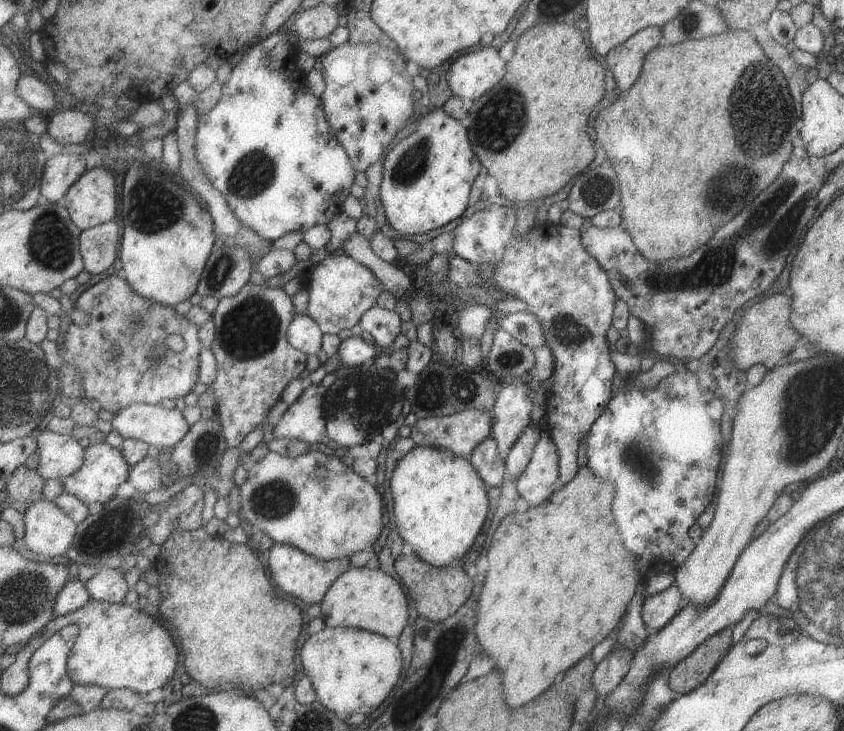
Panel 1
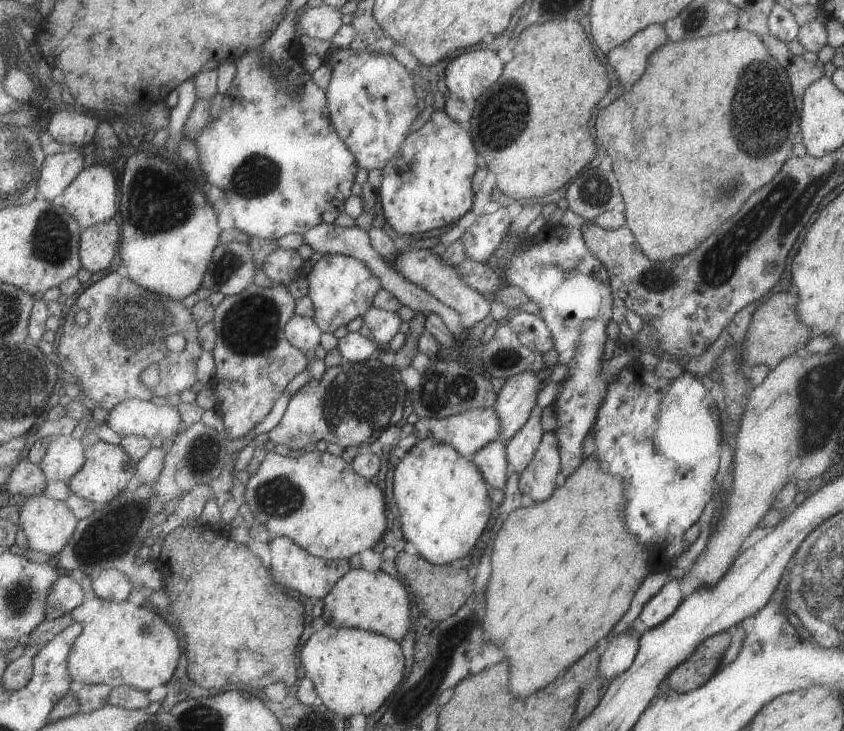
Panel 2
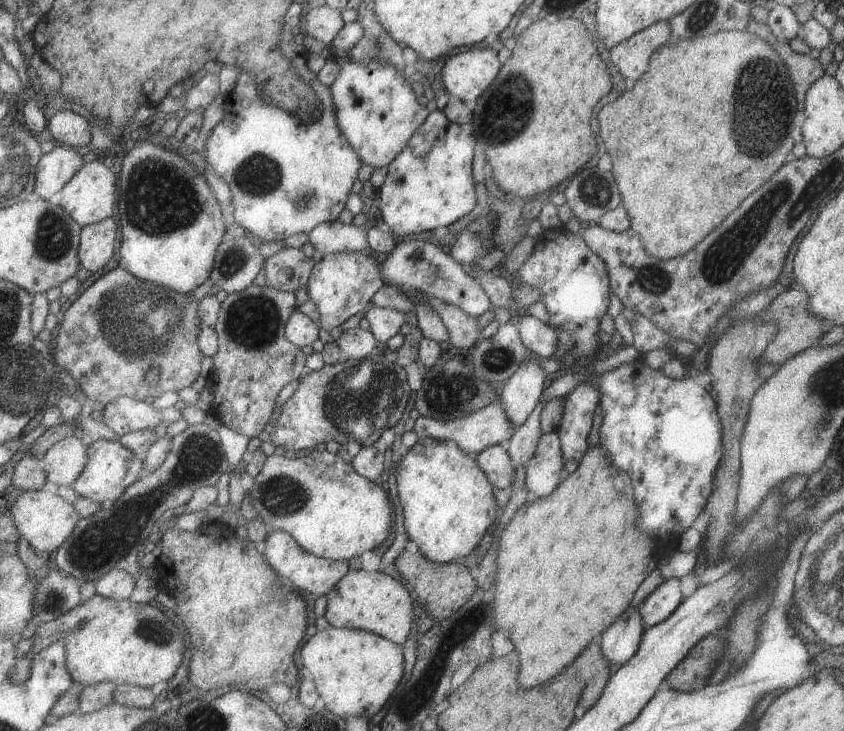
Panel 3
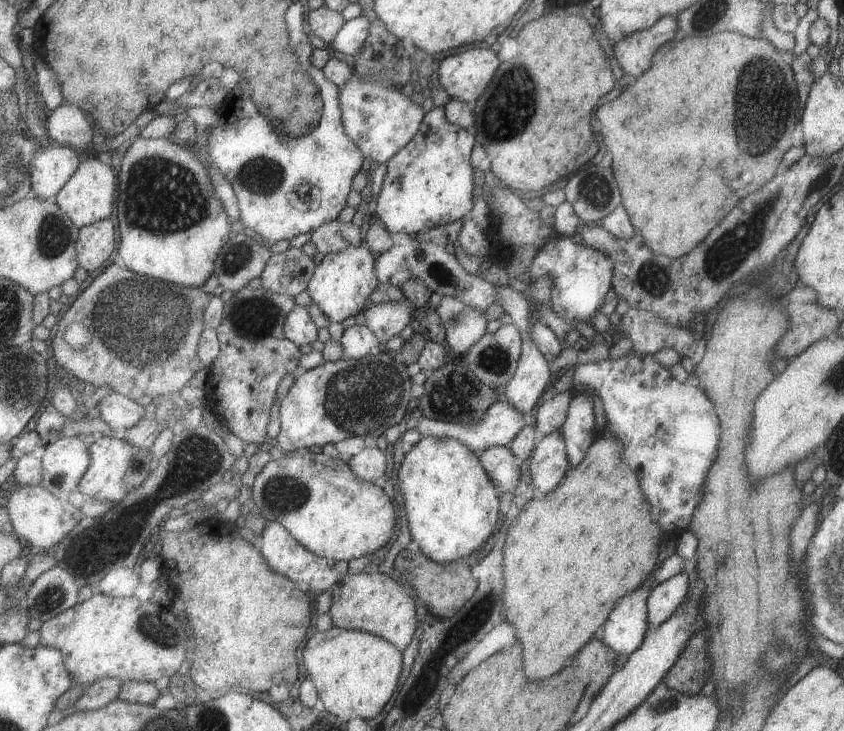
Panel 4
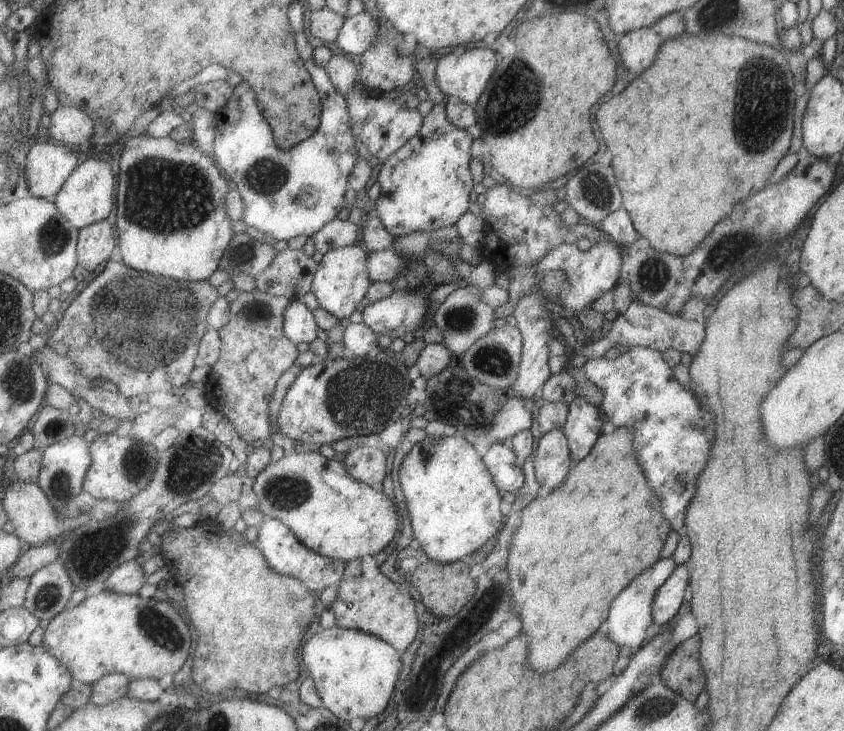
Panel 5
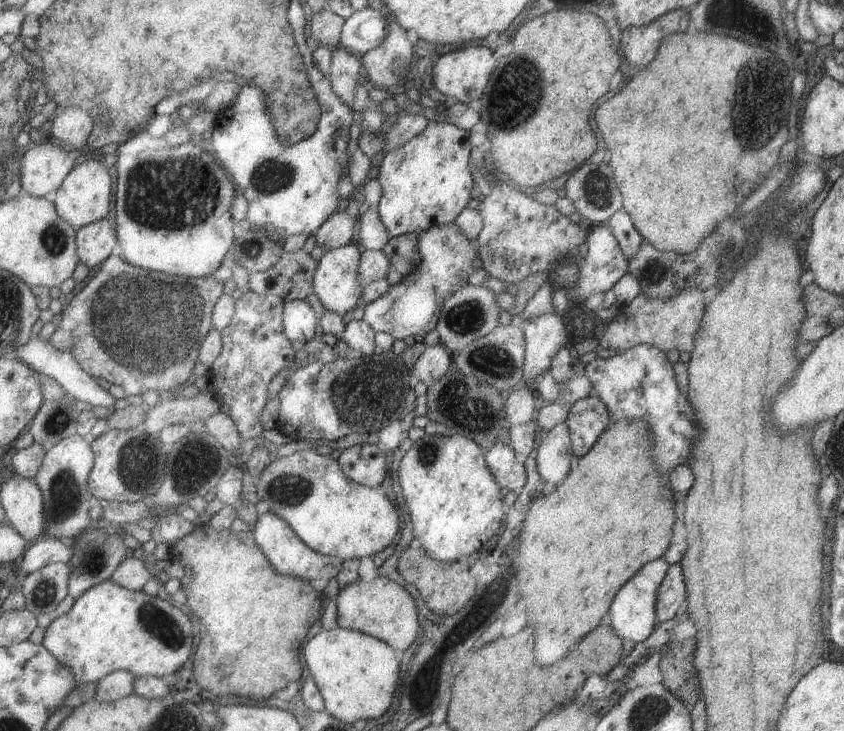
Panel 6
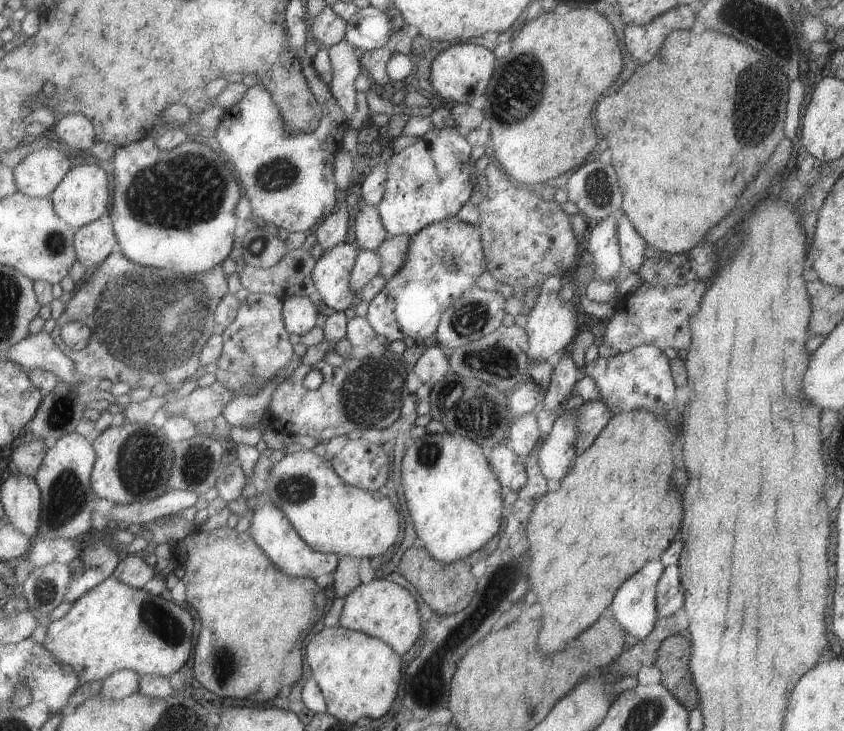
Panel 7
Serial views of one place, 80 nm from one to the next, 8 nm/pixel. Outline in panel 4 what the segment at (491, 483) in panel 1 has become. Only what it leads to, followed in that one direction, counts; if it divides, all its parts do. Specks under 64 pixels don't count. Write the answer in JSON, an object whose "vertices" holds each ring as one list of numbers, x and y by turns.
{"vertices":[[495,445,481,454,485,470,488,470,500,493,515,494,522,481,521,463,508,445]]}

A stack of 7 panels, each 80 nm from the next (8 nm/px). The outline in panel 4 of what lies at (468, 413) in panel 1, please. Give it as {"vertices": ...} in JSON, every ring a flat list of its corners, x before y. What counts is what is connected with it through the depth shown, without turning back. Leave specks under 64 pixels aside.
{"vertices":[[501,398,488,410,488,413,481,422,467,426,459,423,435,422,435,420,423,418,418,423,417,430,423,437,445,437,460,440,474,451,479,452,480,450,485,451,495,445,509,446,513,438,529,425,525,417,527,418,513,403]]}

